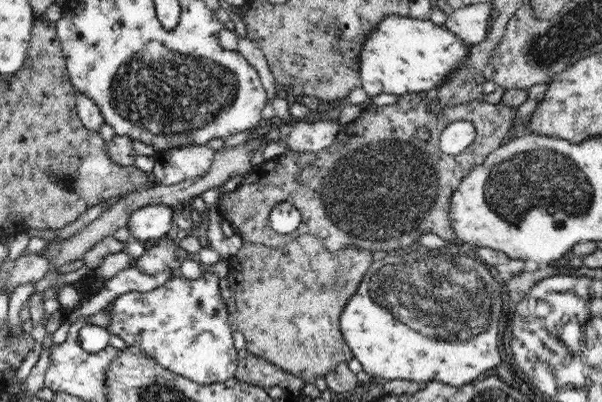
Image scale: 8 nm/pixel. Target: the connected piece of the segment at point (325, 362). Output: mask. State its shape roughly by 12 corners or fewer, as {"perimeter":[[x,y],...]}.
{"perimeter":[[245,244],[227,275],[248,354],[324,378],[354,357],[340,314],[373,262],[290,275]]}

